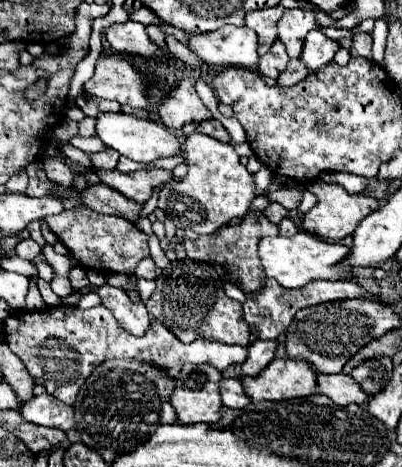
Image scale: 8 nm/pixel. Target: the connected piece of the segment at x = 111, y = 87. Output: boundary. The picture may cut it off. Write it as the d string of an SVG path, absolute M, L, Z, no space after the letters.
M121 55L99 57L93 79L85 83L85 93L137 109L147 107L145 79Z

